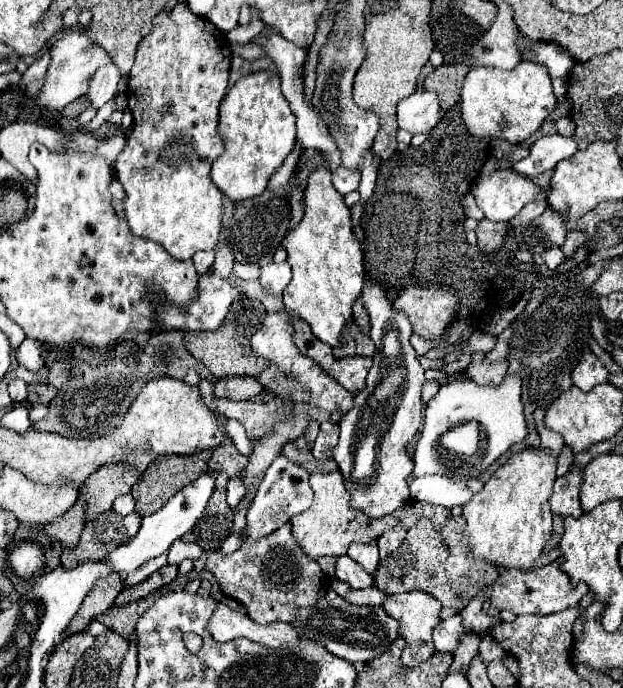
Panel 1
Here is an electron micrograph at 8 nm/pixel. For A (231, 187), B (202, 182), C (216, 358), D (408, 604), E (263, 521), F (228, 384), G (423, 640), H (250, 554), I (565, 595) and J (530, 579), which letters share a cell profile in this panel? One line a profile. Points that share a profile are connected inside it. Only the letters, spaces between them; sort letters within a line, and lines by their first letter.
A
B
C
D G
E
F
H
I J

